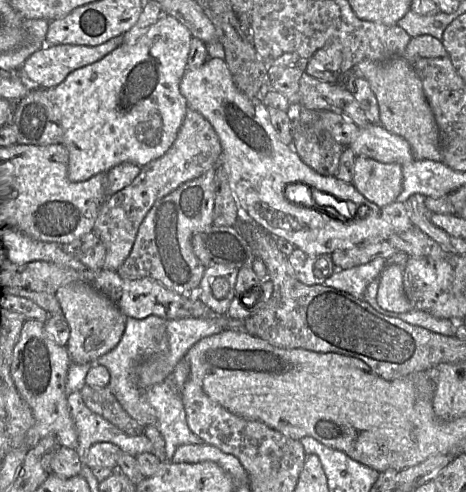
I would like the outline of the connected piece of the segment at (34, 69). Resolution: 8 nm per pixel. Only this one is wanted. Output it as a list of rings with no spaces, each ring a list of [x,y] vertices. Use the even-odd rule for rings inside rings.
[[[119,35],[93,47],[44,45],[25,60],[20,71],[27,77],[33,88],[54,88],[71,72],[104,58],[123,43],[125,35]]]

